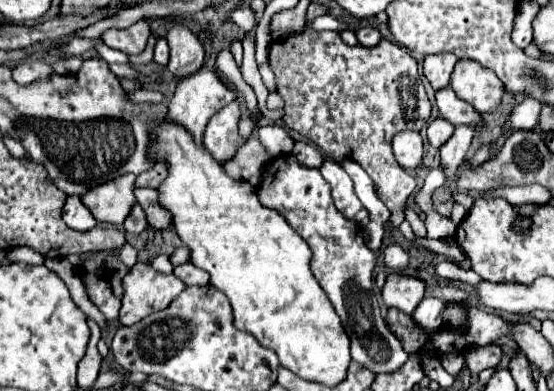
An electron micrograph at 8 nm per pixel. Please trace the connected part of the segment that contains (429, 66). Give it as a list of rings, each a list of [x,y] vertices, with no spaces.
[[[437,53],[437,55],[425,57],[423,73],[435,91],[449,85],[449,77],[451,77],[451,71],[455,67],[455,61],[457,61],[457,57],[449,55],[449,53]]]

